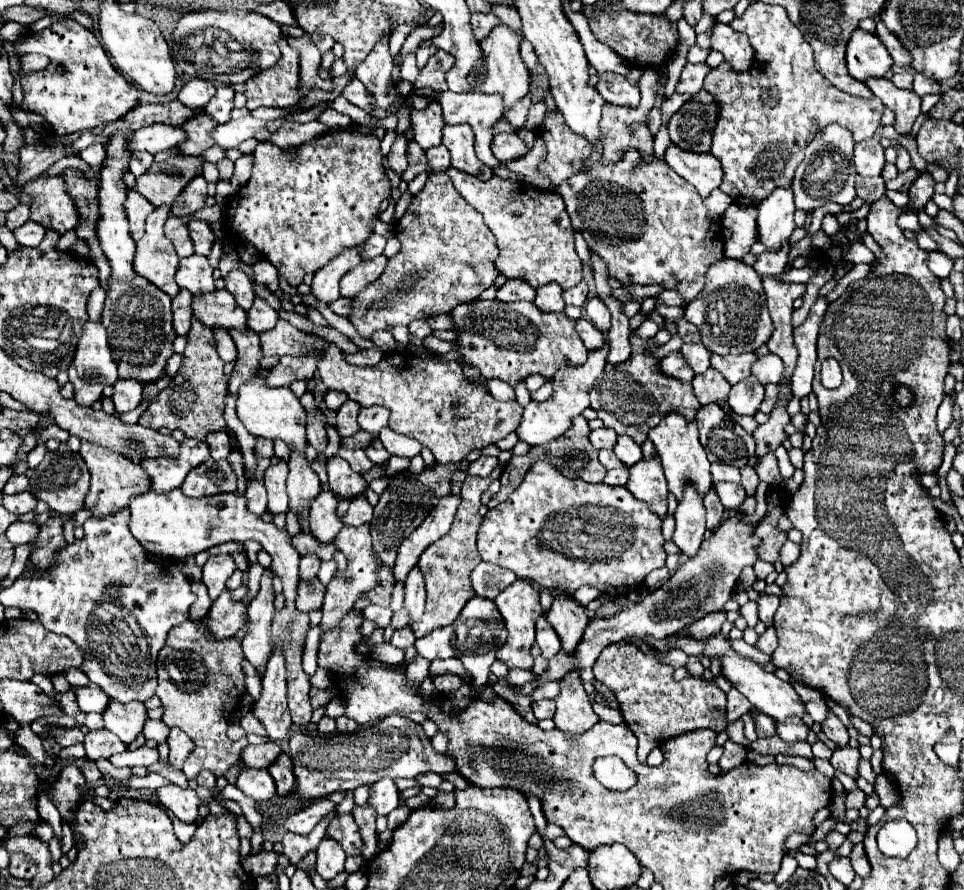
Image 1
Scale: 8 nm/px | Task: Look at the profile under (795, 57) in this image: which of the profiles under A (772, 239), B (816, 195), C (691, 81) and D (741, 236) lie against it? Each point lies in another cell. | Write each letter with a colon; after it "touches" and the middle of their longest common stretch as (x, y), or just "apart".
A: touches (770, 193)
B: touches (813, 138)
C: touches (705, 77)
D: touches (743, 205)

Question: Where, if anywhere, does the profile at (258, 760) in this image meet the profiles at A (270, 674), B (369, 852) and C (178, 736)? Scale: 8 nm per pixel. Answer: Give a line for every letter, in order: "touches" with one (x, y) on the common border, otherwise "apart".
A: touches (276, 741)
B: apart
C: apart

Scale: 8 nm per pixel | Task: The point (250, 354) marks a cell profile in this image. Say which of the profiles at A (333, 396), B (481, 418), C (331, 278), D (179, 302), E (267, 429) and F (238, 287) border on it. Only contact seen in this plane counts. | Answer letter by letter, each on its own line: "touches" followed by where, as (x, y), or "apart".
A: apart
B: touches (260, 345)
C: apart
D: apart
E: touches (244, 382)
F: apart

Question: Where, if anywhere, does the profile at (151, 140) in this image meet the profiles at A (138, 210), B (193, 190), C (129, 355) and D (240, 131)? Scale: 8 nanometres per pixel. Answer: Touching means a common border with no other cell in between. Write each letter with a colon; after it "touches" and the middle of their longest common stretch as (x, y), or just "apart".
A: apart
B: apart
C: touches (127, 142)
D: apart

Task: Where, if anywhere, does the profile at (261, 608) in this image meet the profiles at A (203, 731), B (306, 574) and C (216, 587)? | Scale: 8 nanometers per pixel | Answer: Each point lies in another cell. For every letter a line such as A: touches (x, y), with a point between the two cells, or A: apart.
A: touches (241, 649)
B: apart
C: apart

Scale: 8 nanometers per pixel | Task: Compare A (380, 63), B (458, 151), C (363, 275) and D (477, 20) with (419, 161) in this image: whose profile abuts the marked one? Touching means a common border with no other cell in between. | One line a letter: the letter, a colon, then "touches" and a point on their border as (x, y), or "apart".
A: apart
B: apart
C: apart
D: apart

